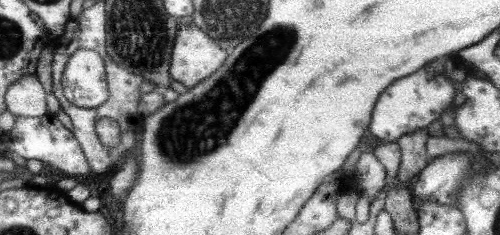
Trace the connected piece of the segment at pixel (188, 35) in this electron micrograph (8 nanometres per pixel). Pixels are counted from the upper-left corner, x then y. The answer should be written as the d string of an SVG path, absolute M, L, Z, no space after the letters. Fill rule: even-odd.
M193 24L179 26L172 48L171 79L193 90L202 80L224 66L227 51Z

